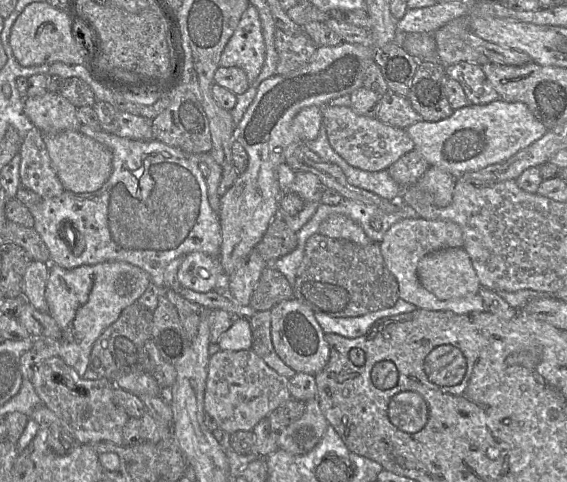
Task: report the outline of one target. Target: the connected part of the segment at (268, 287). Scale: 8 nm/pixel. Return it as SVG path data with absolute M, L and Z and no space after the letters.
M273 265L262 271L250 297L249 305L256 311L270 311L282 301L293 298L293 290L287 278Z

